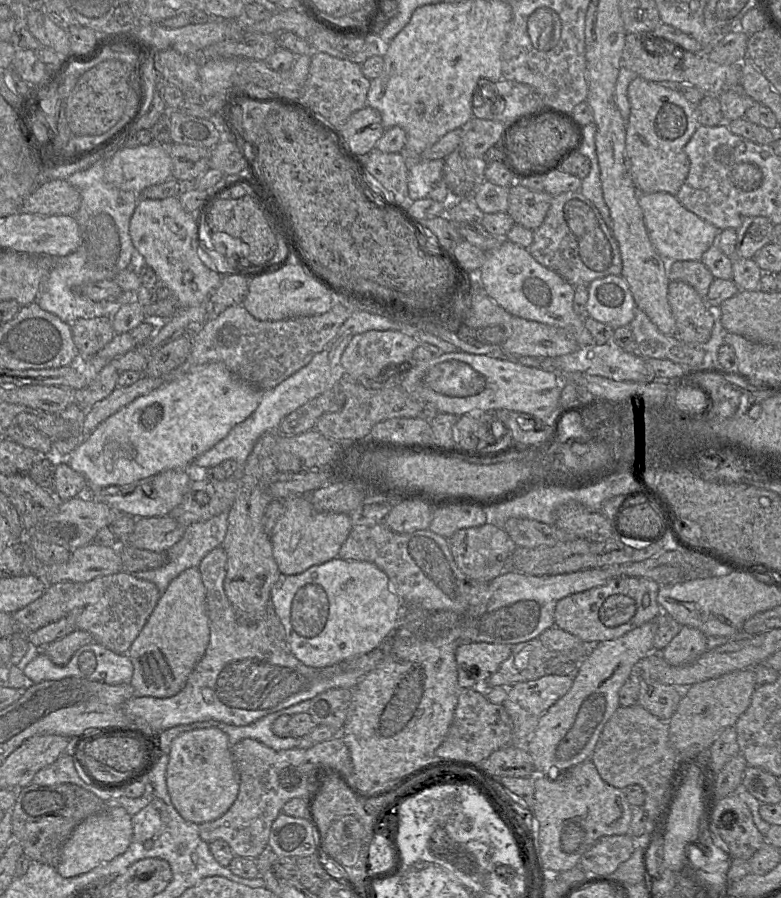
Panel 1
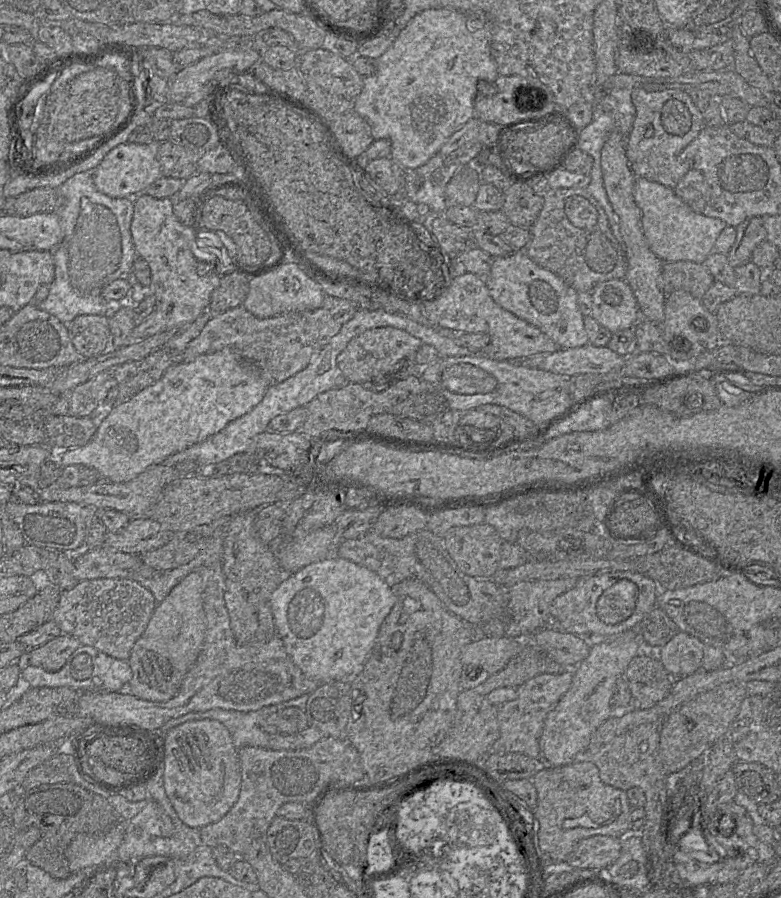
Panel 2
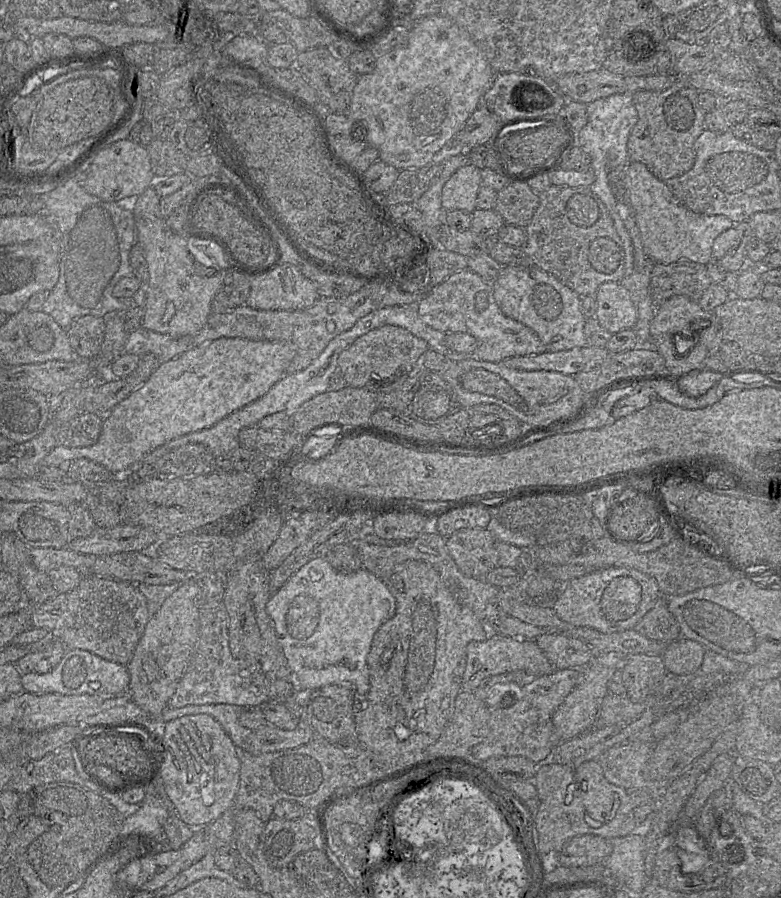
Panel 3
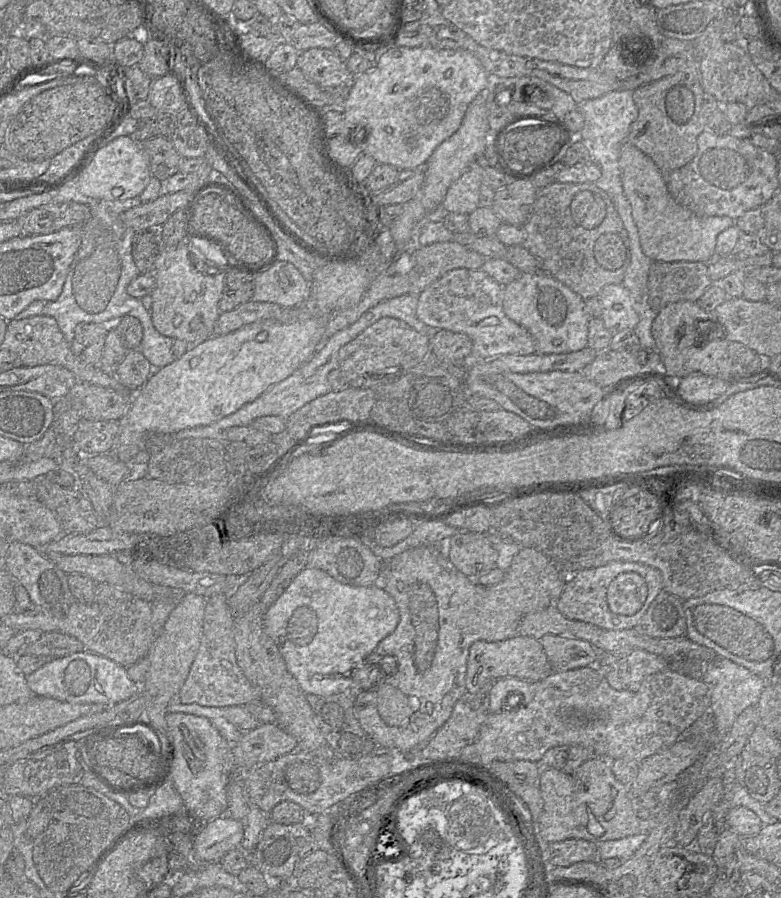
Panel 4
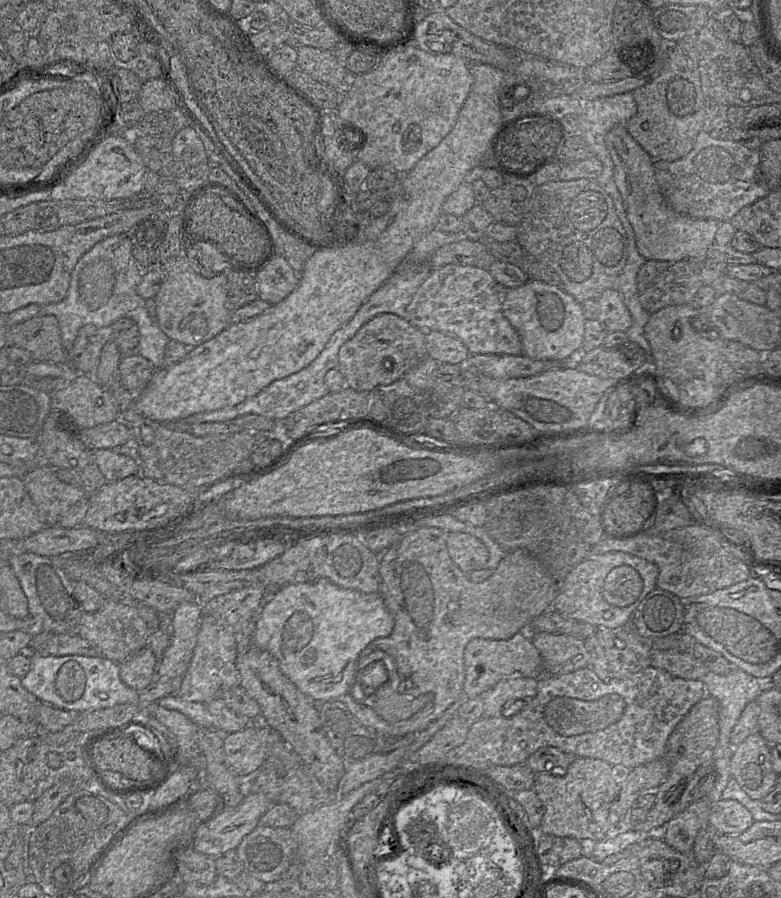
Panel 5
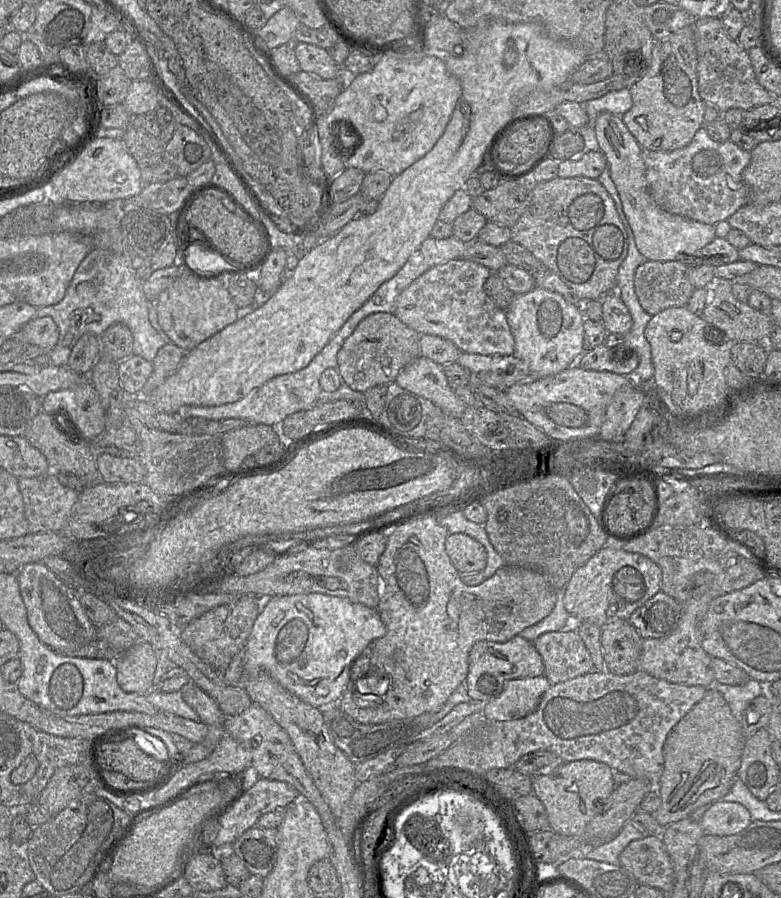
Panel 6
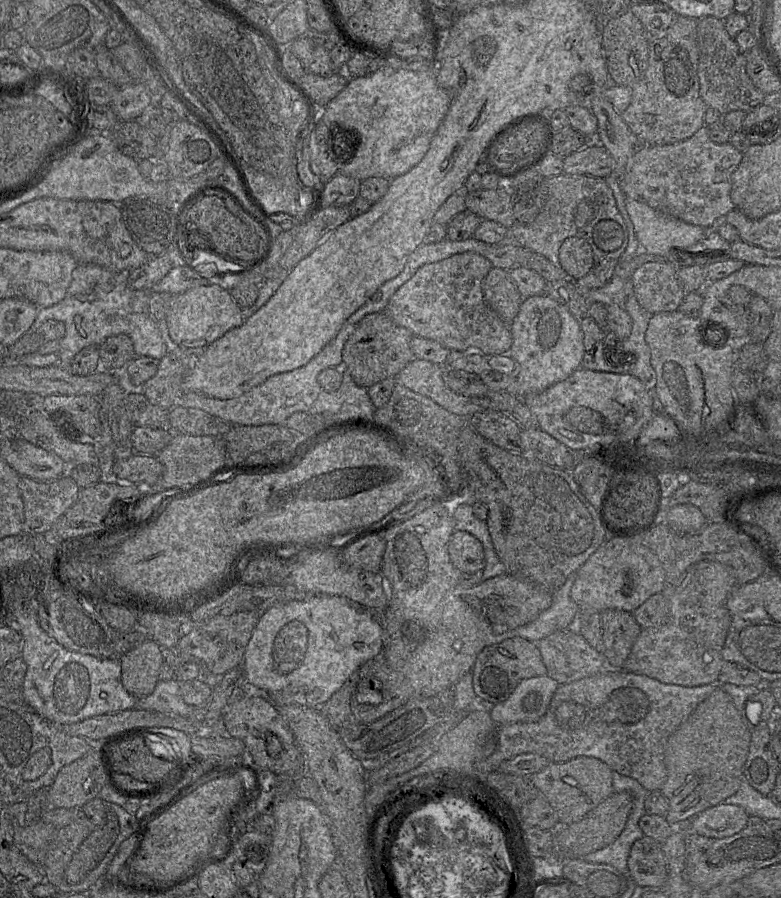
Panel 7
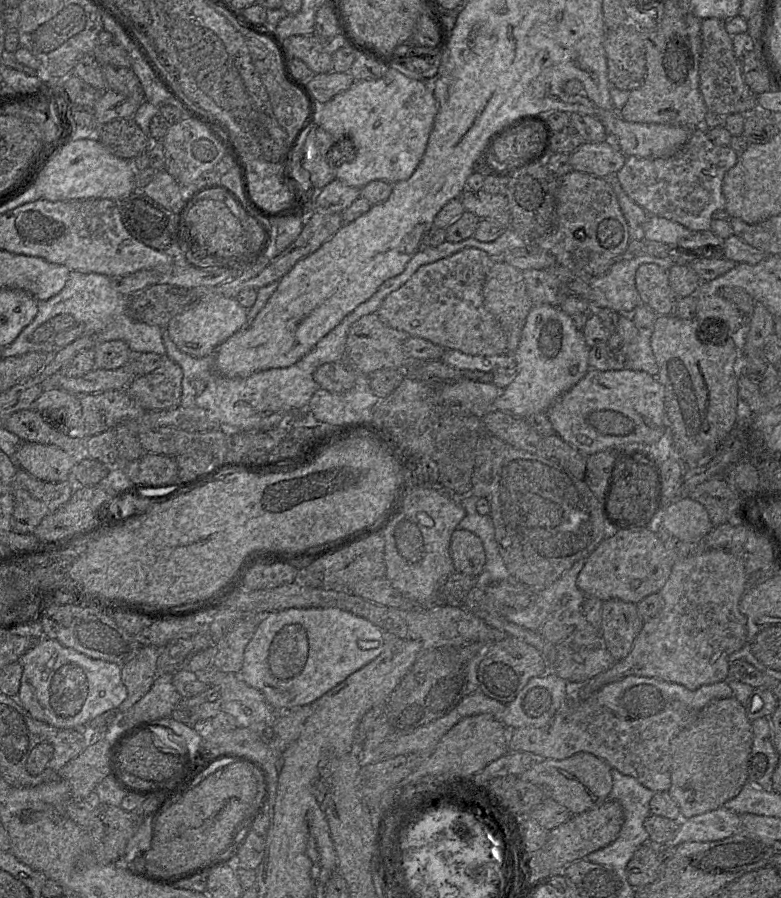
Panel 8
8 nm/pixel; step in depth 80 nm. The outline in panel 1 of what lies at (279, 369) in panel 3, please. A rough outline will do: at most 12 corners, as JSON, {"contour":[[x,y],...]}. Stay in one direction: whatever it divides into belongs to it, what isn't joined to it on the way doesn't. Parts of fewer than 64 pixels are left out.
{"contour":[[221,362],[100,423],[67,464],[87,490],[186,469],[259,406]]}

